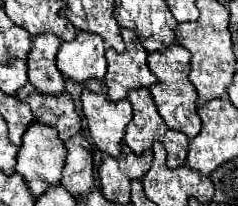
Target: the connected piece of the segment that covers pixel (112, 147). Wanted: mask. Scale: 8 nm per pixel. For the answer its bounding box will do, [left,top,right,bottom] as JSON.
[81,81,133,157]

